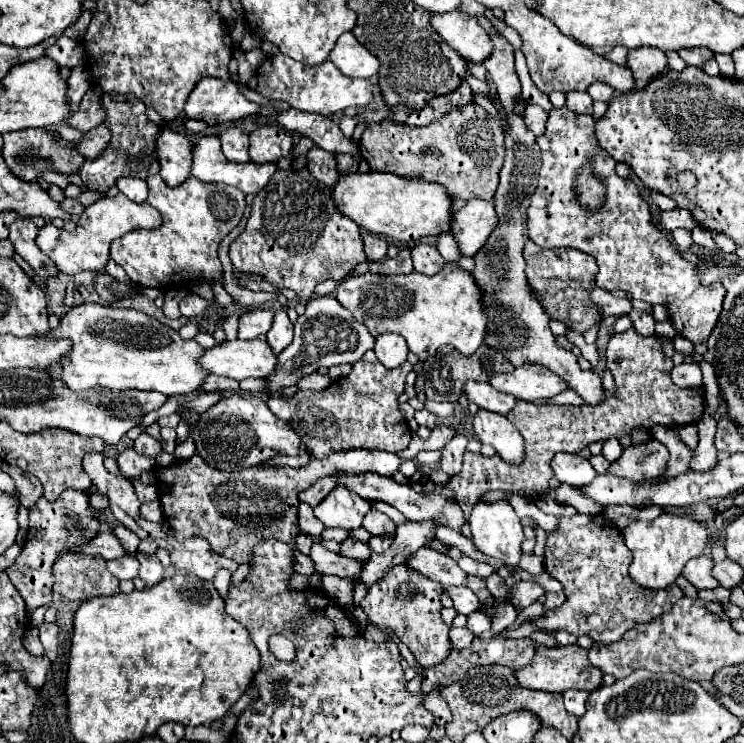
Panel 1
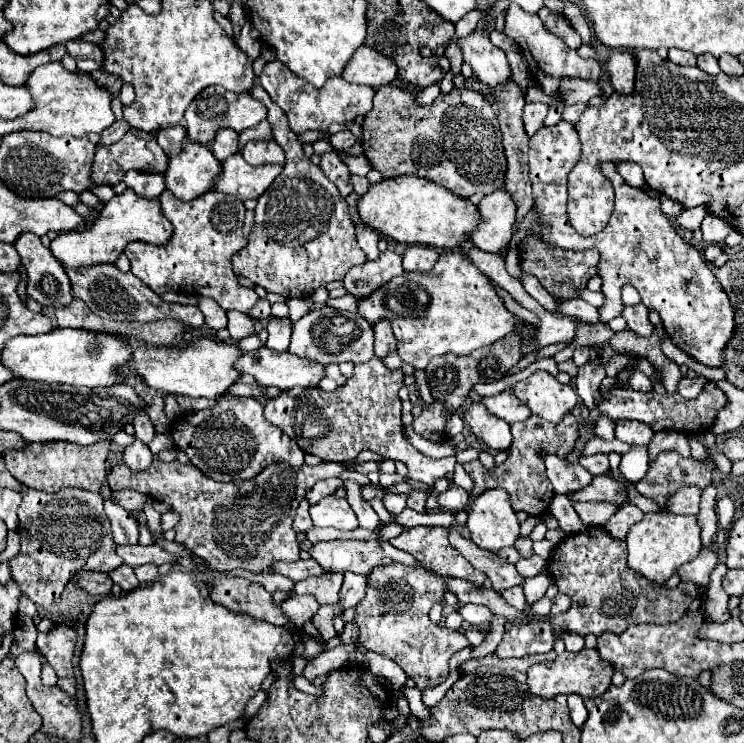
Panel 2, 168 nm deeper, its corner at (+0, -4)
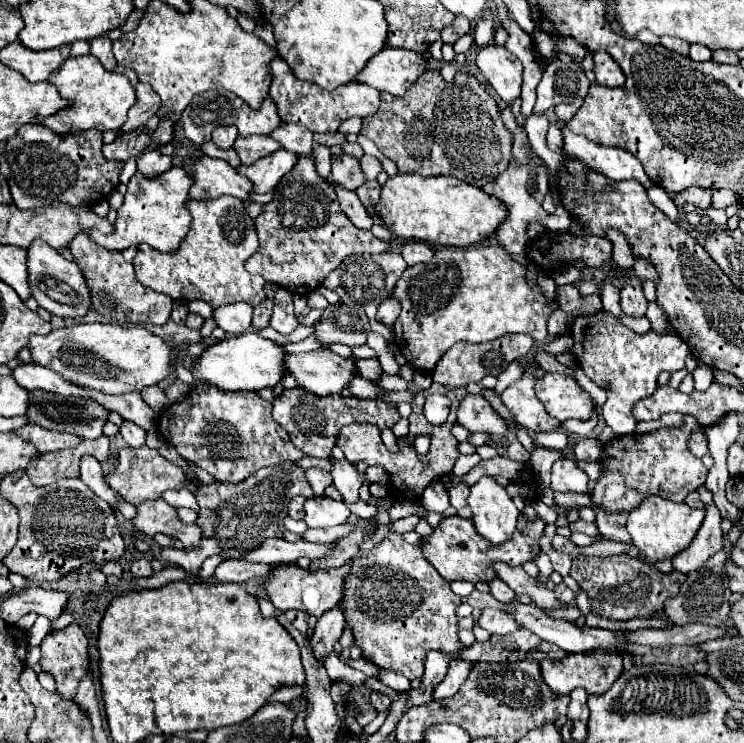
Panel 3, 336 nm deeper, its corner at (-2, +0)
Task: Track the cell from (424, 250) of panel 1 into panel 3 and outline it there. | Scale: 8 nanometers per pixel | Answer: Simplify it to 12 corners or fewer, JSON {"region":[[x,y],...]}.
{"region":[[406,242],[408,266],[430,262],[434,250],[424,242]]}

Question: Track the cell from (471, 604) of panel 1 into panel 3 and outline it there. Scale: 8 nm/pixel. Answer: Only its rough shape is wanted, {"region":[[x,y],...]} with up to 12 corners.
{"region":[[486,608],[480,626],[490,634],[522,628],[512,614]]}

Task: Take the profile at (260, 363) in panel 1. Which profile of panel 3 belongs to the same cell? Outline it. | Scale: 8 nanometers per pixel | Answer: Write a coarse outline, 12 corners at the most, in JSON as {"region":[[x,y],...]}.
{"region":[[330,350],[288,354],[286,370],[318,396],[340,394],[358,376]]}

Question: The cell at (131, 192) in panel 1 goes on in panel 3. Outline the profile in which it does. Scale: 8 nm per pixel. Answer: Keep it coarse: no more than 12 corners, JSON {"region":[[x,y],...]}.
{"region":[[146,150],[138,160],[144,176],[158,176],[172,168],[172,158]]}

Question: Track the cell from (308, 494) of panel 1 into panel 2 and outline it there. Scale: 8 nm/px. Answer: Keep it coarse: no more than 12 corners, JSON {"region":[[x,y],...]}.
{"region":[[340,478],[318,480],[306,494],[310,504],[334,494],[344,482]]}

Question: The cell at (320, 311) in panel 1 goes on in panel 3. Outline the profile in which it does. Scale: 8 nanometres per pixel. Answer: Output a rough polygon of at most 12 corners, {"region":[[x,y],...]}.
{"region":[[330,304],[314,330],[324,346],[366,344],[366,312]]}

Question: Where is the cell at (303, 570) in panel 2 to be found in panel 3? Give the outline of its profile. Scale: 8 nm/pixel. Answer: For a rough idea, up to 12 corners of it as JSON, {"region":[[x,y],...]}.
{"region":[[222,562],[214,578],[218,582],[238,582],[262,578],[268,564]]}

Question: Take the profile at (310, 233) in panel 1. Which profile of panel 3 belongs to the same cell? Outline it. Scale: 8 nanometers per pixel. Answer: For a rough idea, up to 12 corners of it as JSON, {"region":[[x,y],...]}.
{"region":[[300,156],[256,218],[246,270],[298,296],[388,242]]}

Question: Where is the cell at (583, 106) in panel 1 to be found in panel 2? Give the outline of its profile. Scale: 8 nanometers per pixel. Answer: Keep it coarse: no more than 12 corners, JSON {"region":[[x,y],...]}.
{"region":[[586,104],[564,106],[562,118],[576,124]]}

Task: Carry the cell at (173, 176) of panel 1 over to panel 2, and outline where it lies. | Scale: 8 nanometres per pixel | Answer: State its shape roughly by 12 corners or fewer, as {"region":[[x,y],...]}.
{"region":[[186,142],[168,160],[164,184],[180,200],[214,190],[220,162]]}

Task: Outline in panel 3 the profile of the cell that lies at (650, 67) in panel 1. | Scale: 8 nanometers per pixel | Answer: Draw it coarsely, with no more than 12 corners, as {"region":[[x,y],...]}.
{"region":[[594,52],[594,74],[602,86],[624,84],[624,72],[608,52]]}

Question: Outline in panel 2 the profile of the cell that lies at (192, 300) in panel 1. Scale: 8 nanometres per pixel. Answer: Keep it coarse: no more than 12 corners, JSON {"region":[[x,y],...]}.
{"region":[[114,264],[66,270],[72,292],[108,320],[174,318],[202,326],[198,306],[162,302]]}

